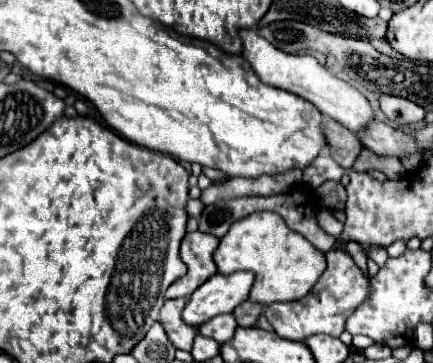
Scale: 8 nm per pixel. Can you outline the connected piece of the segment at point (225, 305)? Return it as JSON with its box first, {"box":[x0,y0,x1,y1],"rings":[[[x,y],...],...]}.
{"box":[183,270,255,326],"rings":[[[249,270],[233,274],[215,274],[203,282],[189,298],[189,304],[183,310],[183,320],[187,324],[201,326],[213,316],[233,312],[239,304],[249,298],[255,274]]]}

